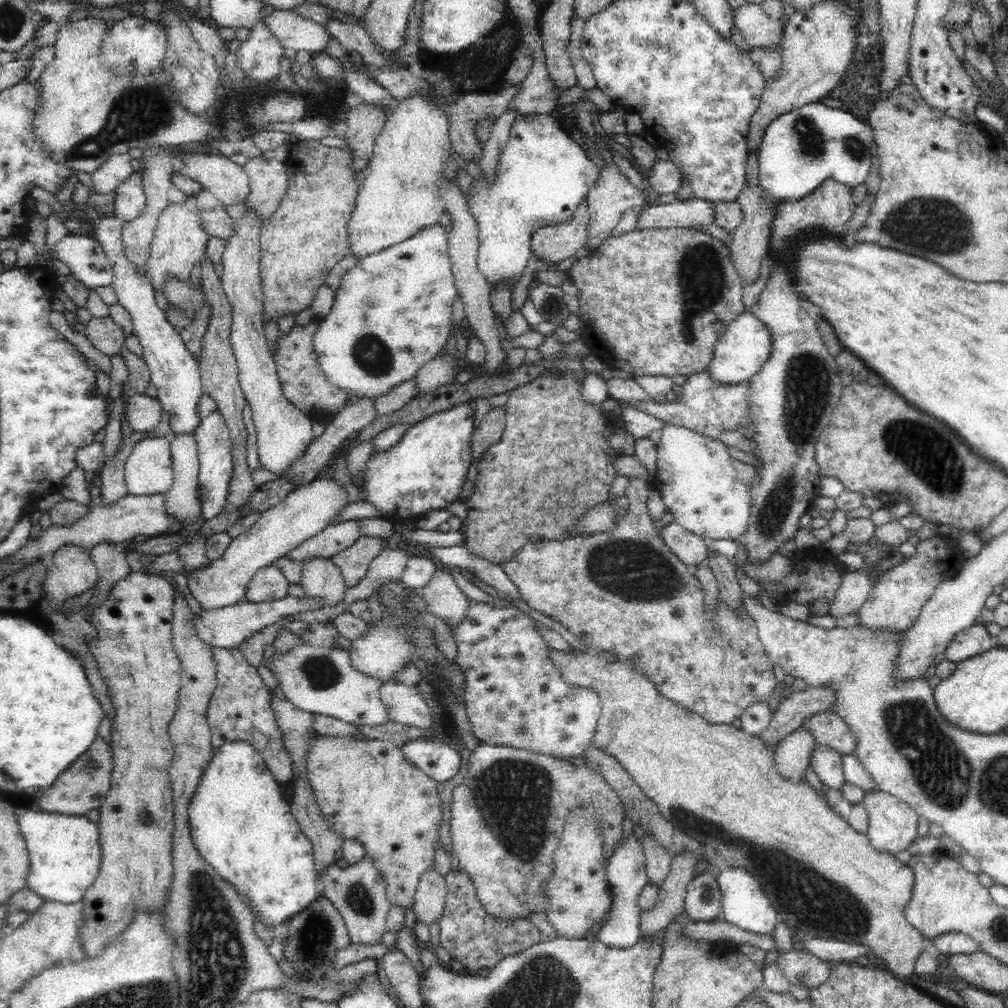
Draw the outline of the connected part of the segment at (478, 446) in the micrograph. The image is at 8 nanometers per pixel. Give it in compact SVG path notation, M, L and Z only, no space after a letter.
M494 407L487 414L483 423L474 430L472 436L472 457L481 460L484 452L496 442L506 427L506 407Z

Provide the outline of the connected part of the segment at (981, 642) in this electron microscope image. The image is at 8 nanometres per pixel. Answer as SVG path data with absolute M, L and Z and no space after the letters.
M972 625L970 628L962 629L954 636L954 640L945 650L945 658L959 663L968 660L974 655L982 654L996 646L985 625Z

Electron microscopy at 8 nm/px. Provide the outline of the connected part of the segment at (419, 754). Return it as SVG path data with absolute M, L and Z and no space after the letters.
M434 737L408 740L400 747L400 751L402 759L437 783L450 780L460 768L460 755Z

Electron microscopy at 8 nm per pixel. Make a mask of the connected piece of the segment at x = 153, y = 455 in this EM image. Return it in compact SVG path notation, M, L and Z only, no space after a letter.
M166 437L140 440L125 461L127 490L134 496L170 491L174 482L171 445Z

